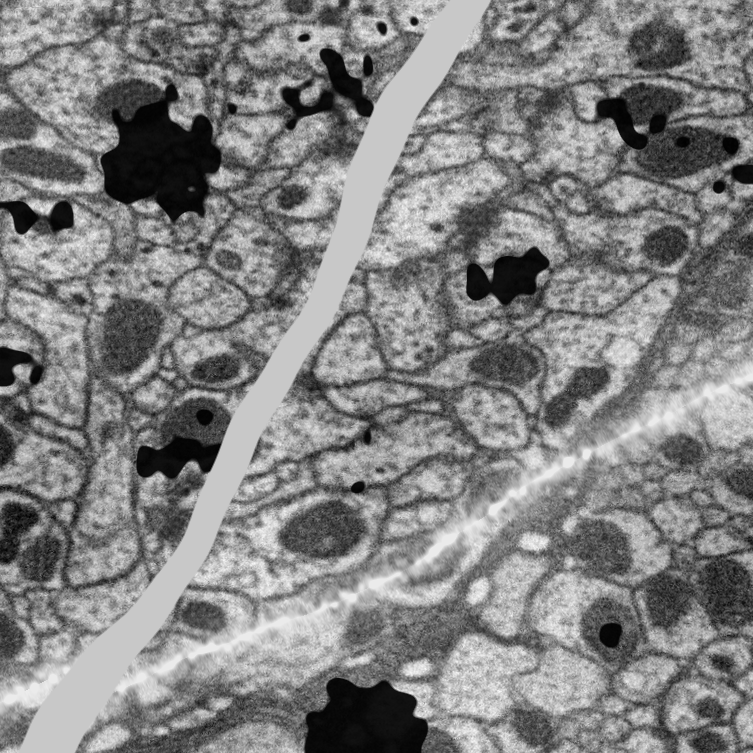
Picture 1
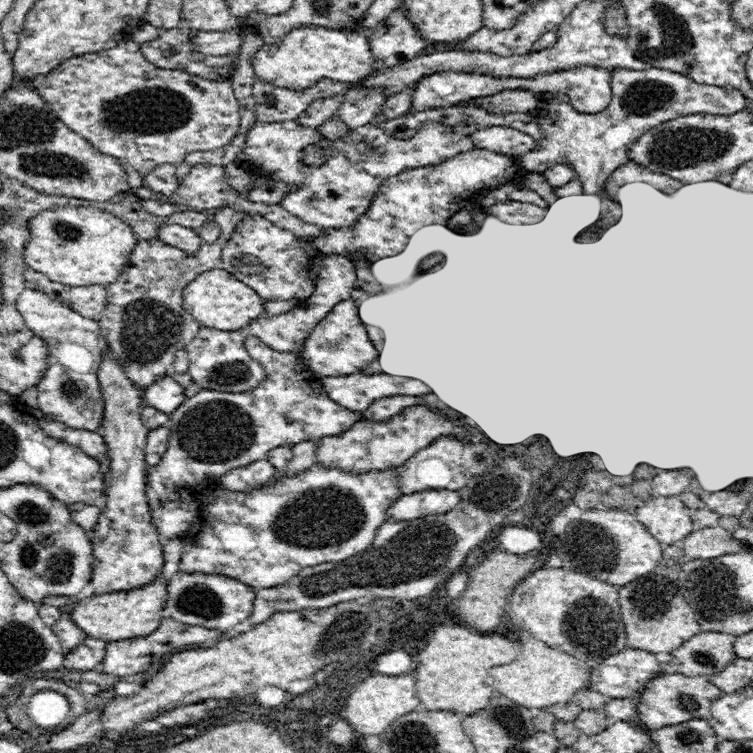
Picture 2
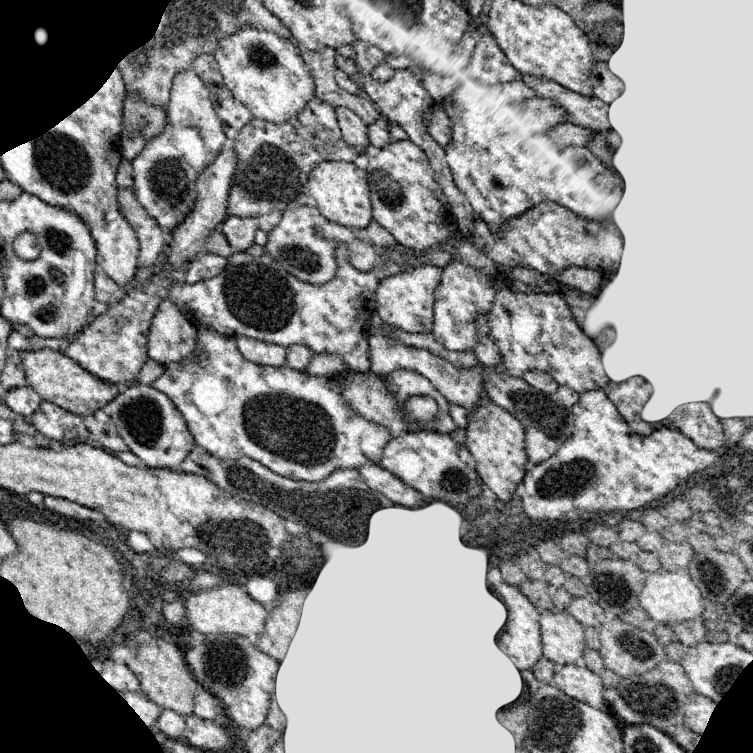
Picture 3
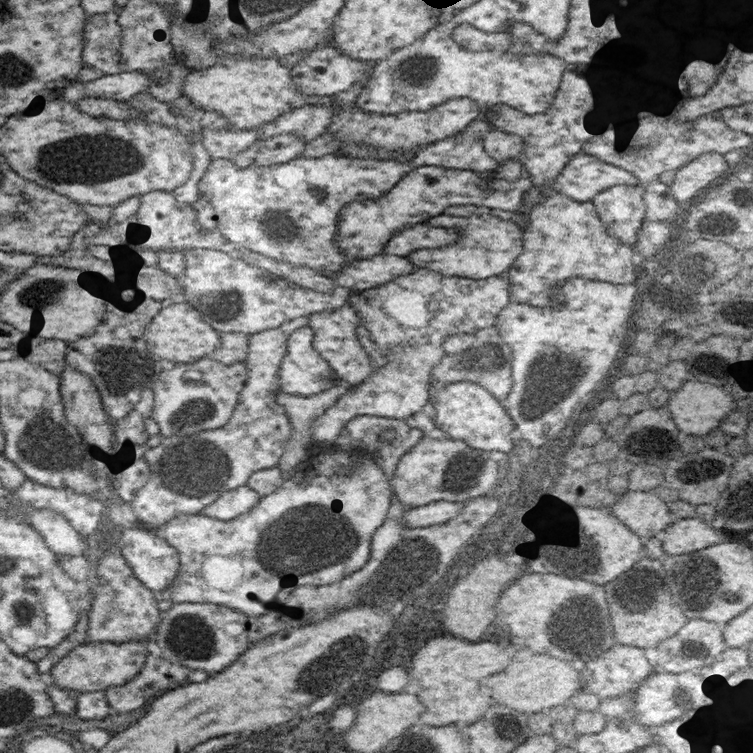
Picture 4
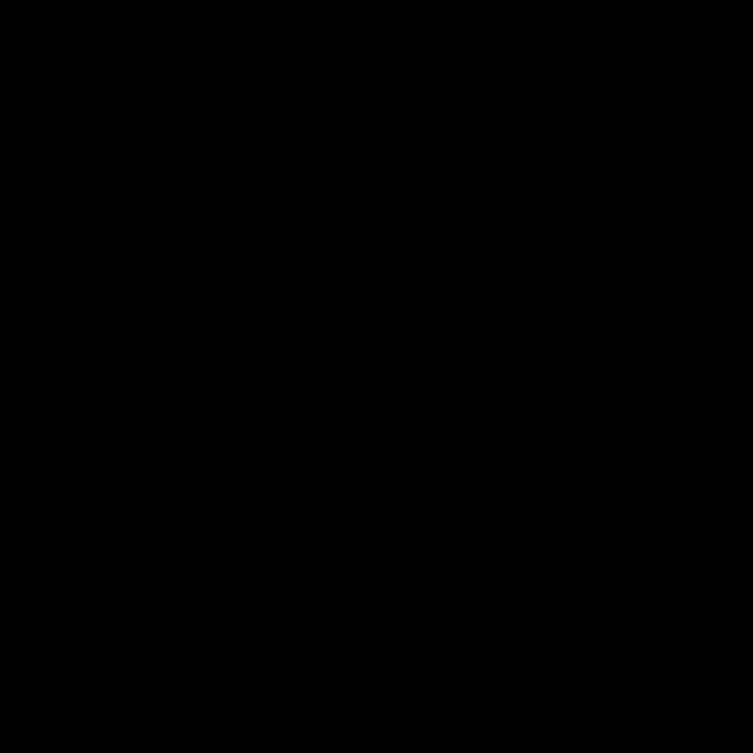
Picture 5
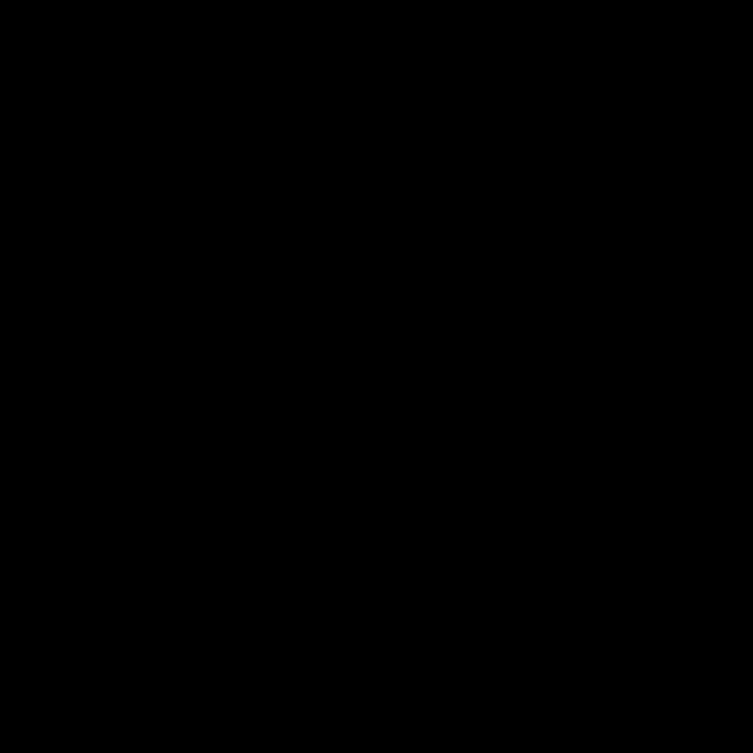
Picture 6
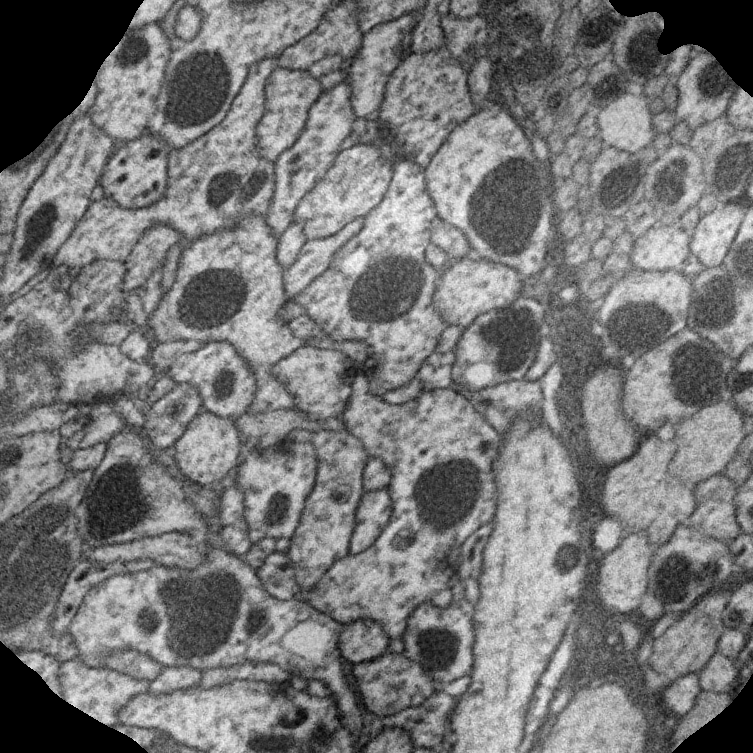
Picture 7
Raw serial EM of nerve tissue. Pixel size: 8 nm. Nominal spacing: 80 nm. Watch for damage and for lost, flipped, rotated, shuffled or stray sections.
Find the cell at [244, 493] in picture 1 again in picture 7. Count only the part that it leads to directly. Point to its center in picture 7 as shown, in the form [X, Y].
[375, 509]

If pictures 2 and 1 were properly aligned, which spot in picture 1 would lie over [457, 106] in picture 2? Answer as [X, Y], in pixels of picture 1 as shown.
[465, 118]

